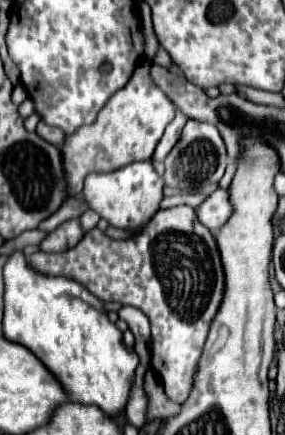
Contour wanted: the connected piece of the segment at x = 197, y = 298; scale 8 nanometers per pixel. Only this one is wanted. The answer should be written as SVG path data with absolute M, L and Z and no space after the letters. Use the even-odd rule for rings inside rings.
M176 206L168 210L160 210L138 234L130 240L110 240L102 230L92 228L84 234L84 238L70 250L62 254L46 254L34 252L26 256L28 264L46 276L66 276L80 282L88 292L98 296L100 300L120 302L122 306L134 306L142 310L152 328L152 368L160 374L164 382L164 390L170 400L182 404L192 390L196 362L200 358L200 350L206 342L208 326L220 306L224 276L222 262L218 254L218 246L214 236L206 226L200 226L194 210L190 206Z

